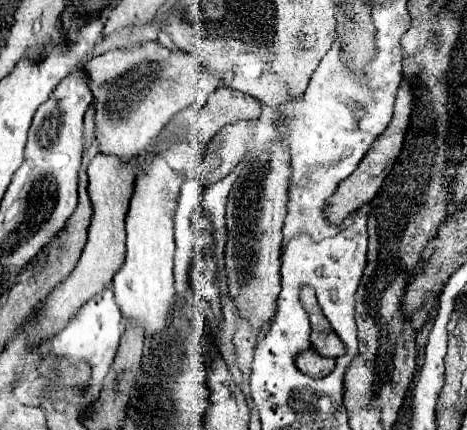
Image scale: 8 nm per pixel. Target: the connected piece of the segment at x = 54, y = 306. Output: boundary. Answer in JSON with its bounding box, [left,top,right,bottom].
[31,144,155,340]

